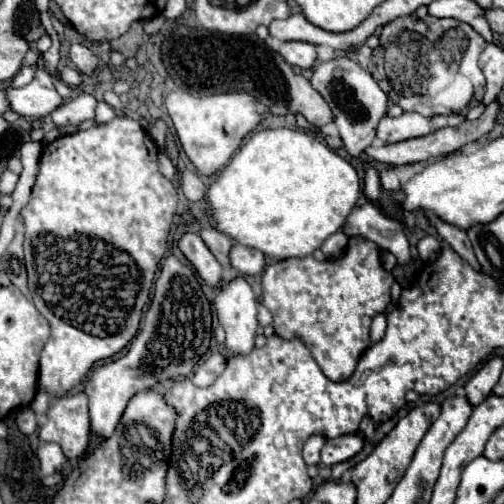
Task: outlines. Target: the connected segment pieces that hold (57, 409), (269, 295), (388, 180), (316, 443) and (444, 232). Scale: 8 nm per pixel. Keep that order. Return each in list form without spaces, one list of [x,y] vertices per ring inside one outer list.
[[[83,392],[57,398],[47,410],[47,422],[39,428],[39,440],[55,442],[67,458],[79,458],[91,436],[87,396]]]
[[[351,236],[341,258],[319,262],[313,256],[305,256],[267,264],[261,276],[261,304],[273,314],[273,328],[277,336],[283,340],[303,340],[323,374],[333,382],[343,382],[353,374],[359,356],[371,344],[369,326],[373,316],[383,312],[391,302],[391,284],[393,276],[381,266],[379,246],[371,244],[371,240],[363,240],[361,236]]]
[[[391,168],[381,170],[381,172],[379,172],[379,176],[381,176],[381,186],[383,186],[385,190],[397,192],[397,190],[401,188],[401,186],[399,186],[399,180],[397,180],[397,176],[395,176],[395,172],[393,172]]]
[[[311,436],[305,446],[303,446],[303,460],[307,466],[311,464],[319,464],[319,450],[321,446],[325,444],[325,438],[323,436]]]
[[[435,218],[435,228],[437,228],[439,236],[441,236],[463,260],[467,260],[475,270],[481,270],[481,266],[479,266],[479,262],[477,262],[477,258],[475,258],[475,254],[473,254],[471,242],[469,242],[469,238],[467,238],[467,234],[465,234],[465,230],[455,228],[453,224],[447,224],[447,222],[439,220],[439,218]]]

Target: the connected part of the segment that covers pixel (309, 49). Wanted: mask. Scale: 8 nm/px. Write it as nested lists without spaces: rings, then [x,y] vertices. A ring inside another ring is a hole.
[[[283,42],[279,54],[291,64],[299,68],[313,68],[317,60],[317,46],[309,42]]]

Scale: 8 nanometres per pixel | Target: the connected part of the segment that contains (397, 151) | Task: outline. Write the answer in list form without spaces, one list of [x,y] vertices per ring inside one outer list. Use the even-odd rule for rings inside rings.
[[[493,100],[491,104],[485,106],[485,112],[475,120],[475,122],[463,122],[461,126],[455,126],[455,128],[441,128],[437,132],[431,132],[427,136],[419,136],[419,138],[411,138],[411,140],[403,140],[403,142],[397,142],[397,144],[389,144],[389,146],[369,146],[365,152],[367,156],[379,160],[379,162],[385,162],[385,164],[407,164],[407,162],[427,162],[429,158],[441,158],[441,156],[447,156],[455,150],[459,150],[463,144],[469,144],[469,142],[475,142],[479,140],[481,136],[485,136],[487,132],[493,130],[495,126],[495,118],[497,118],[497,112],[501,110],[501,104],[497,100]]]

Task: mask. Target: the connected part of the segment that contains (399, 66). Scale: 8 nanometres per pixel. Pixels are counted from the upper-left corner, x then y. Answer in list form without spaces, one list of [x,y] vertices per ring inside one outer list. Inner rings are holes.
[[[405,16],[383,26],[379,40],[383,48],[383,72],[391,84],[387,96],[405,112],[419,112],[429,118],[435,114],[463,114],[477,102],[479,88],[485,88],[483,72],[477,66],[485,40],[465,22],[449,18],[419,20],[415,16]],[[457,84],[459,102],[453,102],[453,86],[457,88]]]

